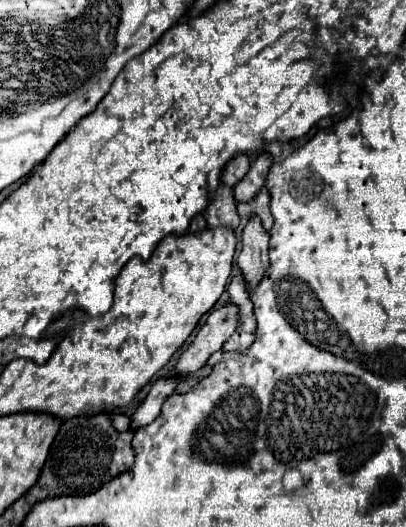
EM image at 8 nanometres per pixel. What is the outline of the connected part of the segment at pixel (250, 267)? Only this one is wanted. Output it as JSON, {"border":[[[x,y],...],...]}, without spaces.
{"border":[[[255,215],[249,217],[243,229],[243,247],[237,259],[237,265],[241,267],[249,287],[255,287],[269,267],[269,259],[267,259],[269,247],[267,245],[269,245],[269,235],[263,229],[261,219]]]}

